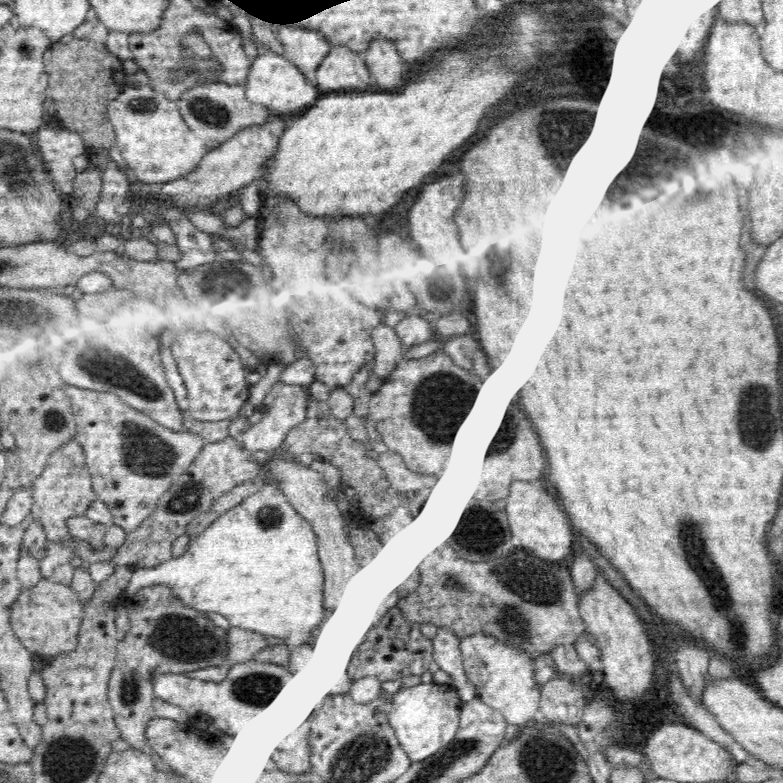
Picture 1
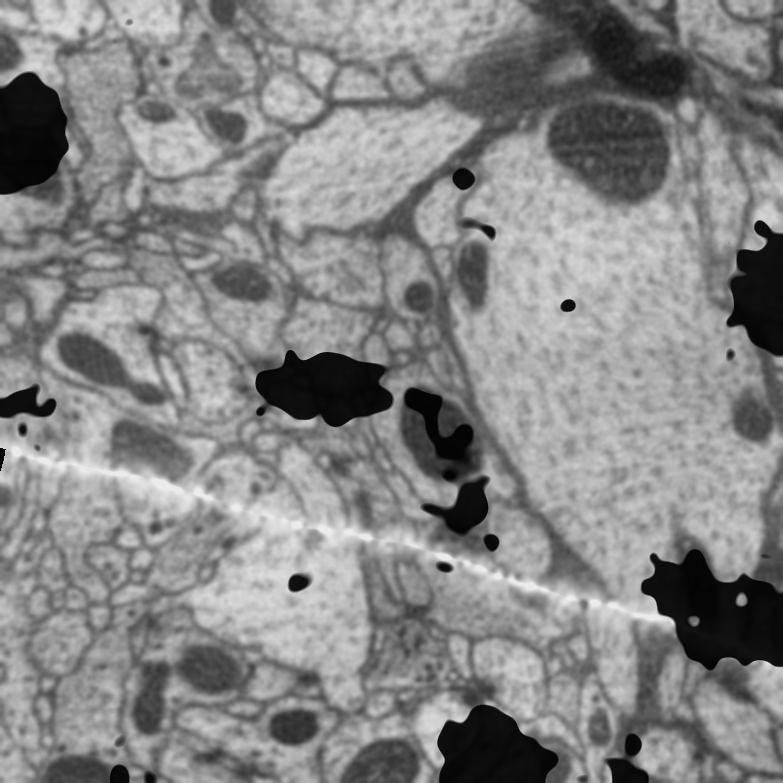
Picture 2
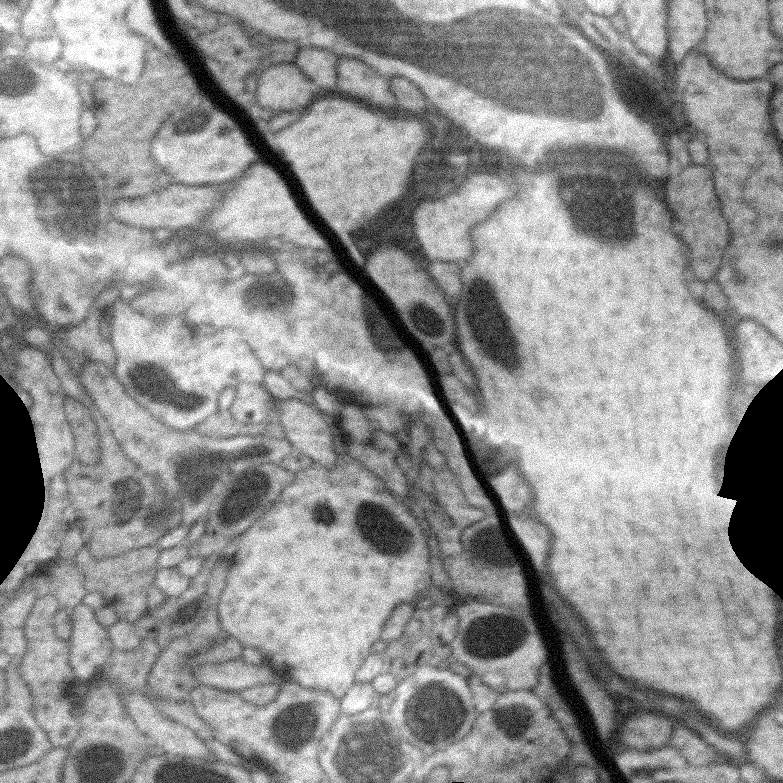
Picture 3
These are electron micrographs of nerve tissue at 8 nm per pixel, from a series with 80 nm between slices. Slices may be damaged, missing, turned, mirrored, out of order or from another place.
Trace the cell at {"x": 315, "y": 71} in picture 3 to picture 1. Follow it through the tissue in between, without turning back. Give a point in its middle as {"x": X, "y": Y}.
{"x": 305, "y": 49}

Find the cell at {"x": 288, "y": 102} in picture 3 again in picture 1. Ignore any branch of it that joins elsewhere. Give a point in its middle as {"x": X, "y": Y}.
{"x": 272, "y": 82}

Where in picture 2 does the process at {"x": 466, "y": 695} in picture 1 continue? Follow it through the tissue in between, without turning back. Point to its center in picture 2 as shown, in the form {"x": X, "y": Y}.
{"x": 459, "y": 646}

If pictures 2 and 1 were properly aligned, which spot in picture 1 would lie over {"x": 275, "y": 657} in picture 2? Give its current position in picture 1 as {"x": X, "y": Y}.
{"x": 239, "y": 625}

